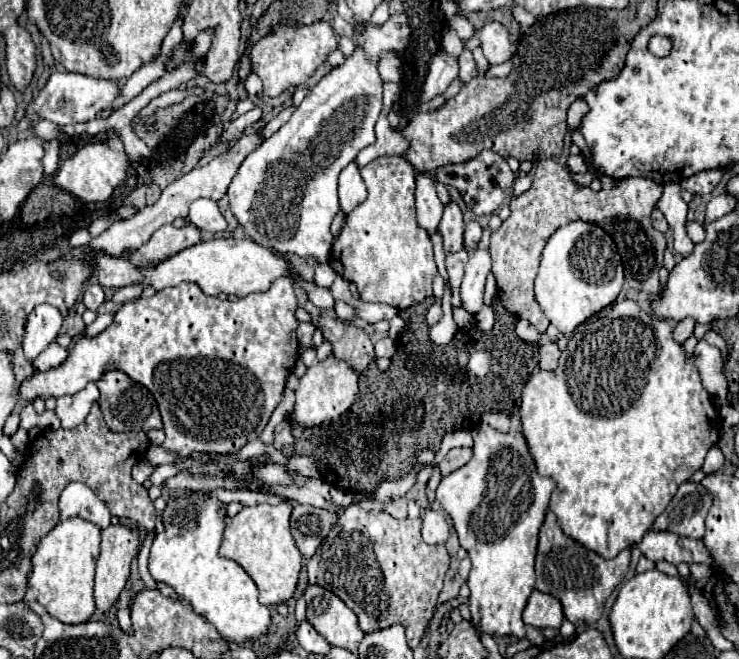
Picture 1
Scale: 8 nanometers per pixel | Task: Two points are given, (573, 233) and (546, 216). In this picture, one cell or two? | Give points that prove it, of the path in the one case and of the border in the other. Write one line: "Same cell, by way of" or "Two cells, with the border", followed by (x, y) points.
Two cells, with the border (544, 248), (551, 235), (554, 235), (555, 231), (567, 226), (569, 223), (581, 220), (600, 227)

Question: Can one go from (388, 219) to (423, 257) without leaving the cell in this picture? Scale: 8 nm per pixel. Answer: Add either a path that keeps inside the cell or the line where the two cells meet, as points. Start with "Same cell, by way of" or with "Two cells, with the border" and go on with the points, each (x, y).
Same cell, by way of (406, 235)

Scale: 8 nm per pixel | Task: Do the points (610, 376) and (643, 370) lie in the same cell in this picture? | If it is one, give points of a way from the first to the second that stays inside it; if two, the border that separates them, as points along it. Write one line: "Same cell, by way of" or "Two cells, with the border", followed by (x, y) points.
Same cell, by way of (622, 366)

